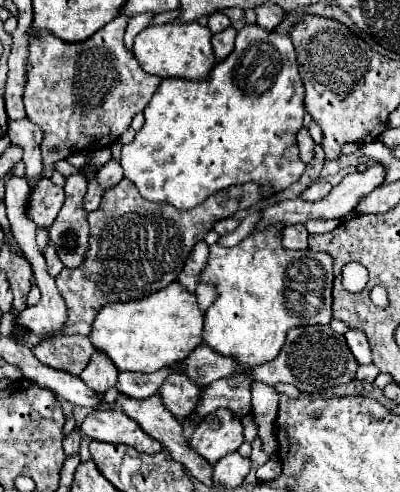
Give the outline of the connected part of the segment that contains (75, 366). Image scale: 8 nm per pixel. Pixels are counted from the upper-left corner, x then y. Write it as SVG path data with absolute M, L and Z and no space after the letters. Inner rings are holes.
M59 334L53 338L41 340L37 346L31 348L35 358L39 358L39 362L55 370L69 372L73 376L81 374L93 350L95 348L89 336L69 336L69 334Z

